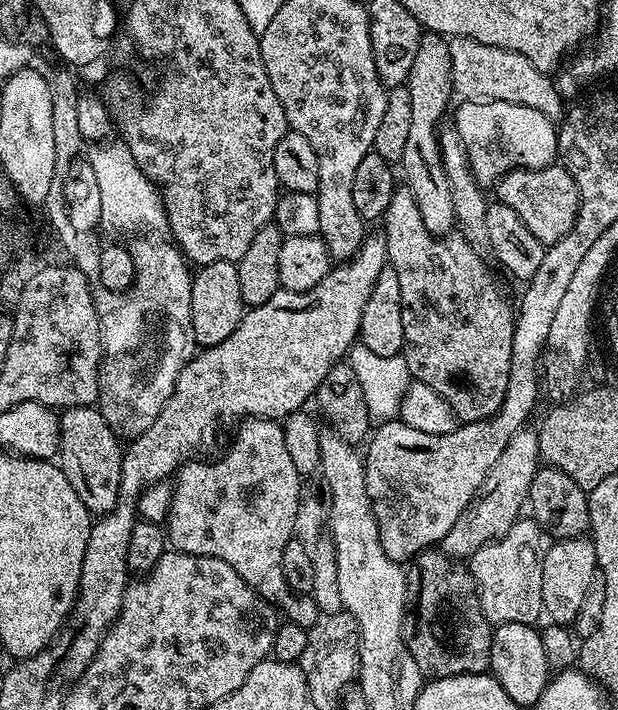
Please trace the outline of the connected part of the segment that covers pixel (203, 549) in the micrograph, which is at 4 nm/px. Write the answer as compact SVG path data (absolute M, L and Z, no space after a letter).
M248 418L243 421L244 424L240 428L240 433L236 436L236 441L232 444L232 449L229 450L228 456L224 456L221 460L216 460L213 464L207 464L204 460L196 460L197 458L189 459L187 462L180 465L174 476L174 487L172 489L172 505L169 506L169 512L166 521L166 536L170 541L171 547L177 552L185 552L191 556L209 556L210 558L218 558L222 562L226 562L231 566L238 575L240 575L256 593L260 595L269 604L275 606L281 613L284 612L291 623L302 626L303 628L312 630L316 624L319 625L322 620L322 615L318 606L315 604L311 595L300 594L292 591L292 587L284 581L282 574L282 554L286 550L286 546L293 540L293 532L295 530L295 515L298 514L299 504L302 499L300 492L300 480L302 473L296 469L294 462L290 459L290 453L286 450L286 438L284 437L283 427L274 420L257 420Z

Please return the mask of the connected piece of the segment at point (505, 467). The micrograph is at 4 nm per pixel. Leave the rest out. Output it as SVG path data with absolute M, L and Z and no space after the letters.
M525 426L514 433L510 442L506 442L506 450L498 462L486 474L486 482L477 492L476 497L458 514L458 522L450 526L450 534L440 541L439 551L450 558L471 558L482 546L497 540L510 526L521 519L528 498L528 487L534 478L540 460L540 437L531 427Z

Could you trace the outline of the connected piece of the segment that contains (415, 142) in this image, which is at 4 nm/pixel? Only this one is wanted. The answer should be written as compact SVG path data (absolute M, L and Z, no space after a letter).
M435 34L421 35L406 87L410 90L411 117L406 154L402 154L400 159L402 169L404 168L402 180L414 194L414 202L418 202L418 210L422 214L422 222L426 222L426 230L430 230L434 237L443 238L457 227L454 198L450 198L450 182L446 178L446 170L440 157L440 119L443 118L448 103L450 108L454 100L450 50L445 37Z

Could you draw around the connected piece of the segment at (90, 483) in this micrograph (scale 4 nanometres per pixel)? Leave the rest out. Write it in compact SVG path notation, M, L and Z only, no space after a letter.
M99 407L70 408L59 413L60 417L60 450L58 466L66 474L70 486L82 498L82 502L93 514L103 514L114 510L118 490L122 482L121 437L106 422Z

